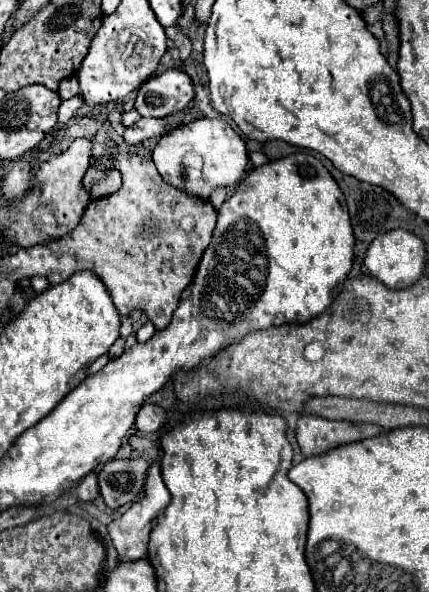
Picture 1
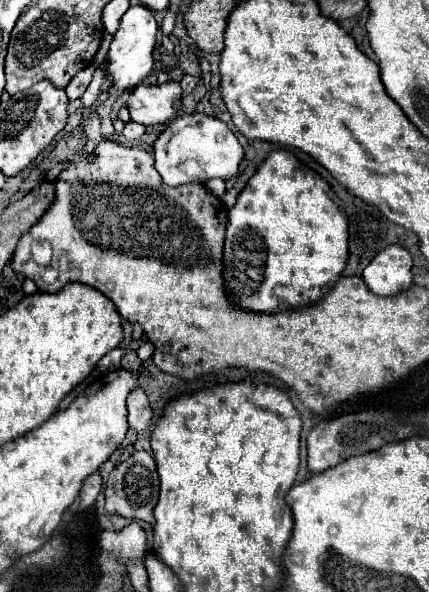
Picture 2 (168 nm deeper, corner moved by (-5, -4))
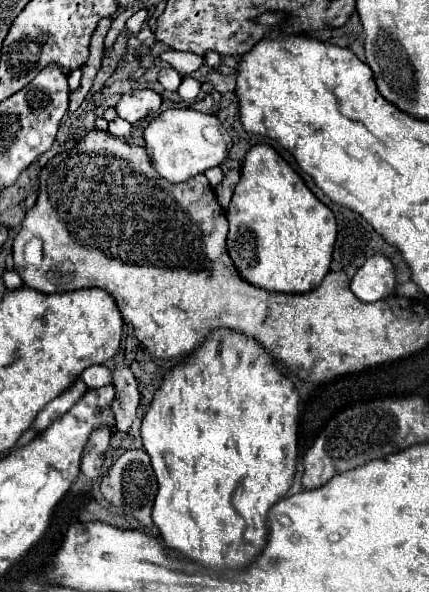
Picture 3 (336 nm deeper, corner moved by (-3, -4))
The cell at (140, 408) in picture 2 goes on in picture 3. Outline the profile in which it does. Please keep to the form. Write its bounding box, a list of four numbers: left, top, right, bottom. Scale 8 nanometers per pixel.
[112,364,140,432]

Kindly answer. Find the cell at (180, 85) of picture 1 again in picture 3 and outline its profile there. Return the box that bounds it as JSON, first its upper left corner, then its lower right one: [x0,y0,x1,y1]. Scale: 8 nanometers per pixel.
[116,90,162,124]

